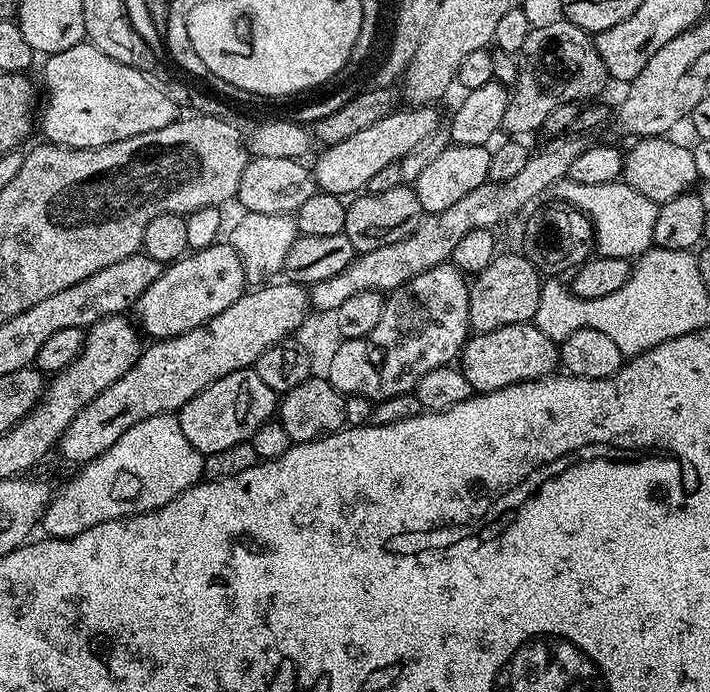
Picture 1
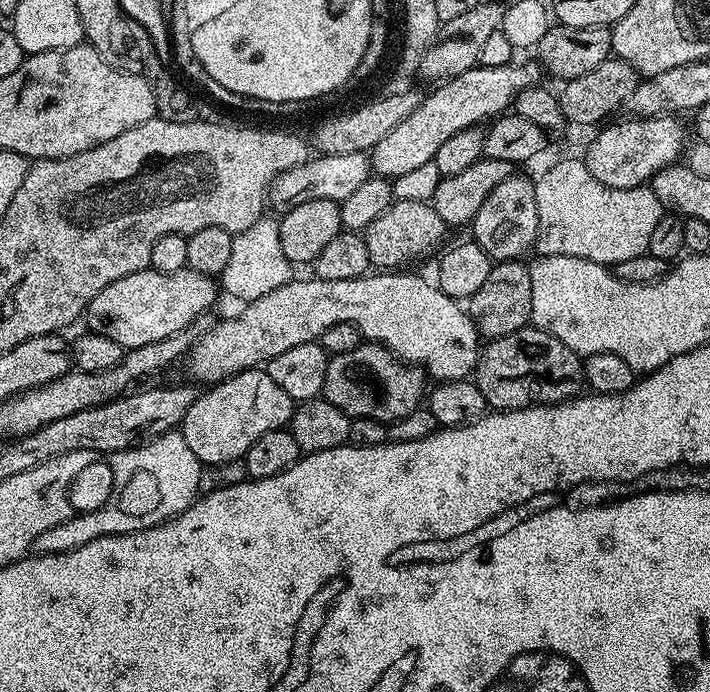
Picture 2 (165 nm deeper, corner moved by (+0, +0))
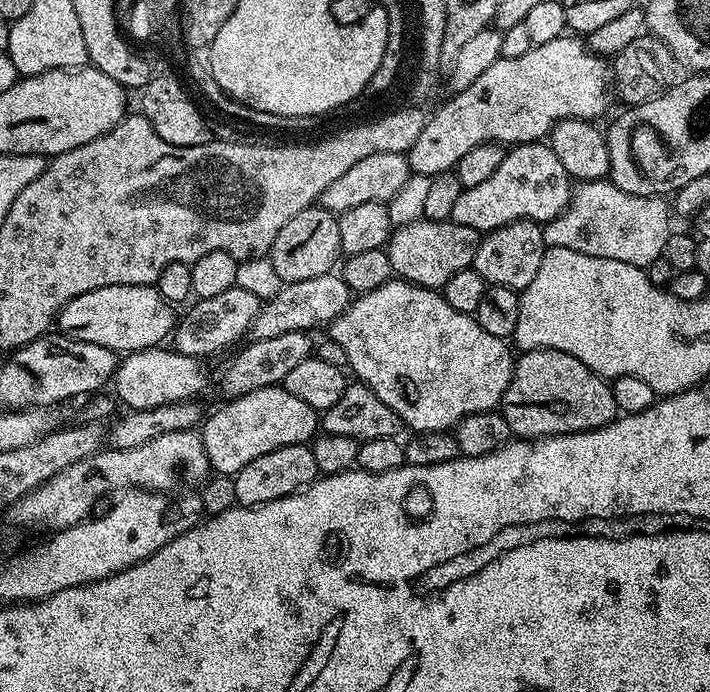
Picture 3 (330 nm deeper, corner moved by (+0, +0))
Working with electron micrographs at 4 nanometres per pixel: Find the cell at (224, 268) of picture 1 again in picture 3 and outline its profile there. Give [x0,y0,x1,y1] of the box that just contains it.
[58,286,178,354]

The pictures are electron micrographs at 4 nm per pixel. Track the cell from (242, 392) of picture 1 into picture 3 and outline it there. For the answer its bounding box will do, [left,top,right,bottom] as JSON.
[199,386,318,477]

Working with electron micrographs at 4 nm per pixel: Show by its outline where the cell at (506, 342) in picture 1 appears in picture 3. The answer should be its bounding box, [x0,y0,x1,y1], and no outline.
[498,348,618,437]

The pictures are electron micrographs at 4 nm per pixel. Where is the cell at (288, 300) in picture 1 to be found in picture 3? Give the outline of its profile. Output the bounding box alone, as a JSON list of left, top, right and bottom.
[326,278,514,433]

